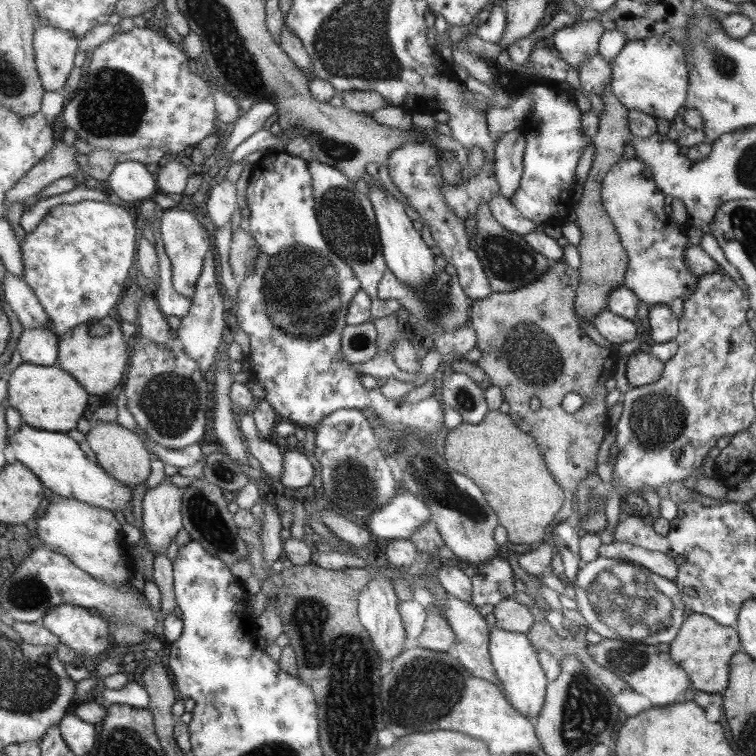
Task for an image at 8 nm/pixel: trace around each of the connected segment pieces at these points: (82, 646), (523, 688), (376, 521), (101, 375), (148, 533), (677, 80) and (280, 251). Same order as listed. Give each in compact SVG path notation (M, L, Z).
M64 604L54 608L43 622L63 643L83 656L89 666L98 662L100 654L106 654L112 641L112 634L108 634L108 622L92 616L80 605Z
M496 627L492 629L490 636L492 638L489 642L489 653L497 668L498 677L502 680L502 686L506 690L505 696L518 712L524 713L534 721L545 706L545 696L550 680L545 675L545 669L541 667L540 656L533 642L525 634L506 632Z
M399 492L388 504L378 508L364 524L373 538L392 540L410 539L417 529L432 520L428 505L417 494Z
M110 316L88 320L78 324L68 334L61 335L58 365L71 372L78 380L82 380L90 394L104 394L116 388L124 378L126 364L128 346L124 342L124 334L118 322L114 322L114 318Z
M163 479L156 488L149 489L142 504L143 532L154 555L164 552L175 541L184 527L181 513L184 500L183 488Z
M667 35L627 42L609 66L613 75L611 88L628 110L645 112L656 120L664 117L671 123L688 102L689 75L684 48Z
M267 152L257 163L254 164L252 174L247 187L247 206L250 210L249 215L249 232L256 245L258 245L258 260L256 260L255 272L246 276L240 281L240 286L237 292L236 304L236 318L240 330L244 330L248 334L250 339L250 352L248 356L244 358L244 361L248 362L250 369L252 369L252 375L250 380L258 381L260 386L266 390L264 397L270 403L270 406L274 408L275 412L280 414L284 420L293 421L294 424L298 424L299 427L304 426L317 426L322 422L322 419L328 415L332 415L334 411L340 409L356 409L364 410L364 408L372 408L376 410L376 415L382 416L381 423L385 423L391 427L418 427L422 431L426 431L426 434L436 434L440 427L444 424L444 409L445 405L434 396L430 396L418 403L412 404L405 402L404 398L401 399L388 399L381 391L380 386L377 384L372 390L366 390L360 382L360 376L354 374L354 370L350 368L350 364L344 360L345 356L342 356L340 352L340 338L345 332L346 326L348 326L350 303L356 296L357 292L361 290L361 281L358 280L354 270L351 266L348 266L342 258L338 258L337 253L333 252L329 242L325 236L322 236L322 228L320 228L320 222L316 216L315 200L313 194L312 174L310 174L309 163L306 160L302 160L302 157L290 156L289 153L281 152Z

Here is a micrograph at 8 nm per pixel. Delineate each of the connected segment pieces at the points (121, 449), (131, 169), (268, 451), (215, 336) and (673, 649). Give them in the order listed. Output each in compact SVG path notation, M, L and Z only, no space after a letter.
M117 421L92 423L87 434L87 441L90 448L95 452L96 460L101 468L110 477L120 481L121 484L133 488L135 485L142 484L150 476L150 454L148 454L148 449L144 448L142 440L134 432L122 428Z
M126 160L113 168L108 181L112 197L119 197L126 202L152 197L156 190L155 174L150 174L141 162Z
M243 412L238 417L238 426L246 437L248 451L258 462L261 469L276 482L280 482L284 467L284 451L274 441L259 438L254 417Z
M210 248L209 254L205 258L205 269L197 282L197 292L192 297L192 304L188 314L181 318L177 329L177 337L183 344L183 351L193 358L202 367L202 372L207 372L217 359L220 345L222 345L222 335L224 334L224 298L218 289L216 279L216 268L214 264L214 253L216 249Z
M694 612L688 613L670 646L670 656L693 678L694 689L710 694L724 692L729 686L733 656L742 650L740 632L736 627L718 624L713 617Z

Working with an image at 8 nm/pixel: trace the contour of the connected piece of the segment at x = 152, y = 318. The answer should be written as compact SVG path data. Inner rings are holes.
M144 294L138 299L138 333L152 343L166 344L170 337L171 327L168 325L167 317L158 307L154 299Z

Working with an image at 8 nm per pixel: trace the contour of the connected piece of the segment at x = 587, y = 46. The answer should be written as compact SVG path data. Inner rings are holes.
M598 20L584 21L580 25L574 24L561 30L557 30L553 36L553 46L560 52L562 59L577 72L579 67L594 54L598 54L598 43L603 33L606 32L605 27L600 25Z

